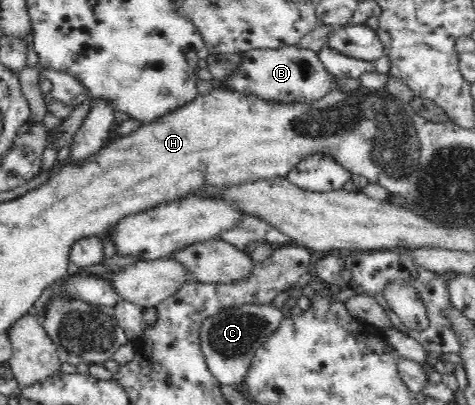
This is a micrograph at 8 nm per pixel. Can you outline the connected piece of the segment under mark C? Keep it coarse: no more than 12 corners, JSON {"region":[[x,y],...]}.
{"region":[[273,304],[226,307],[199,338],[221,385],[244,382],[284,317]]}

